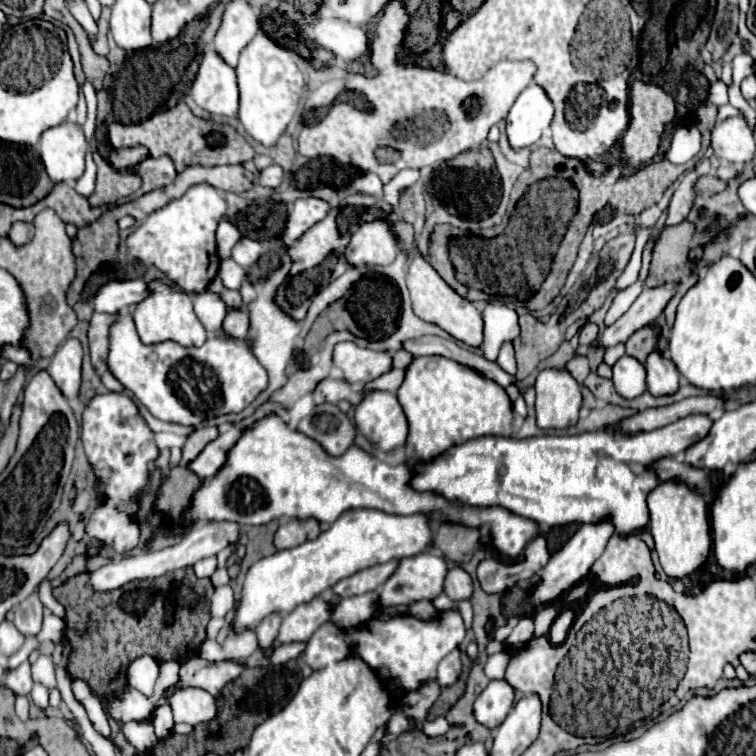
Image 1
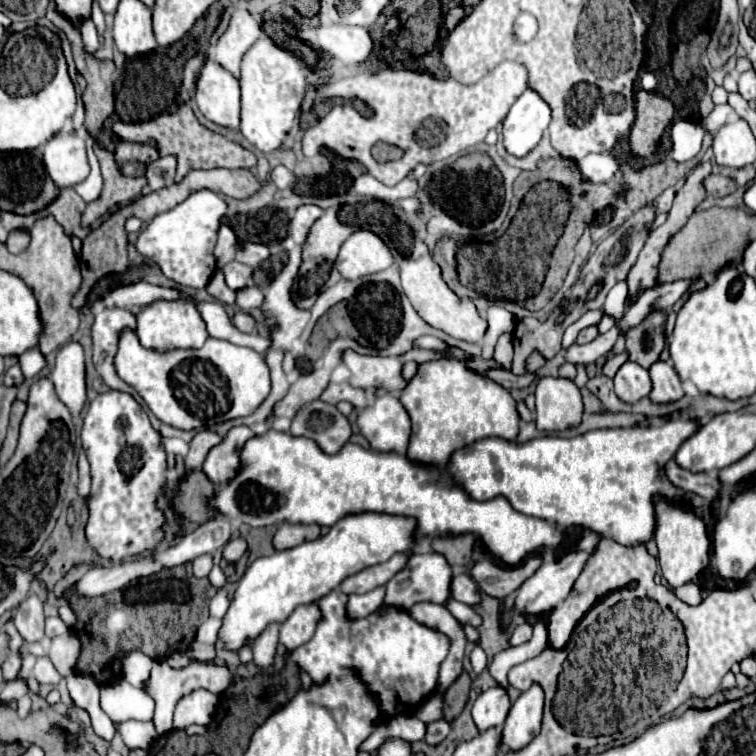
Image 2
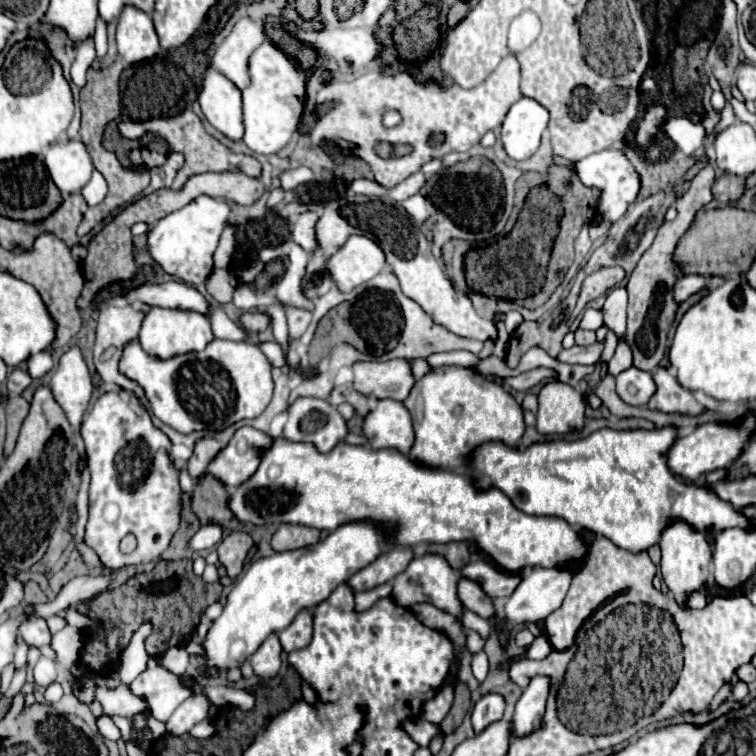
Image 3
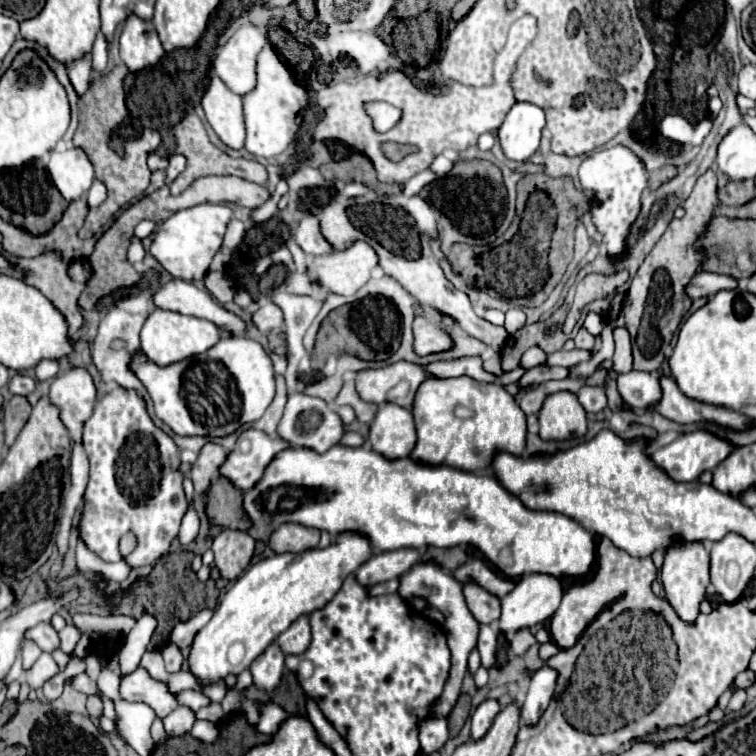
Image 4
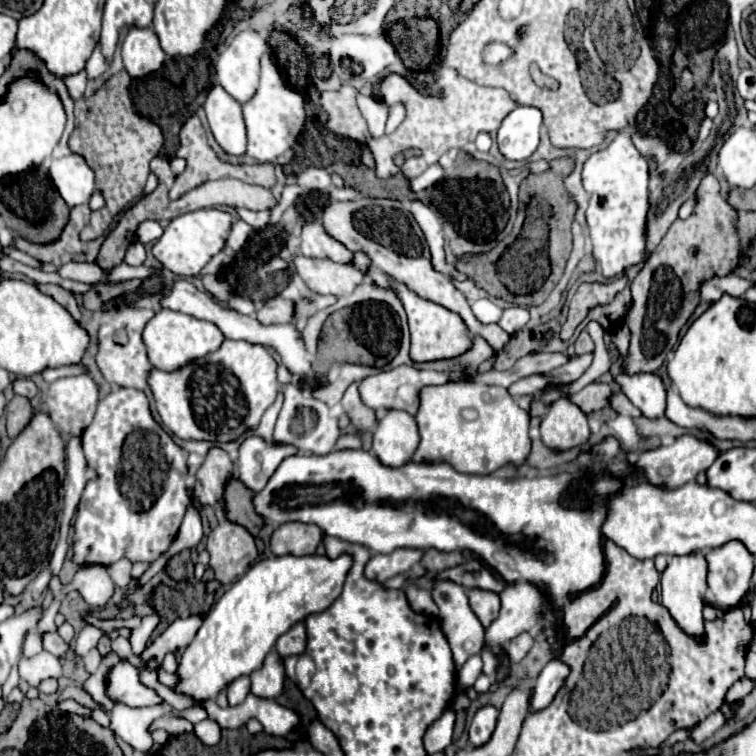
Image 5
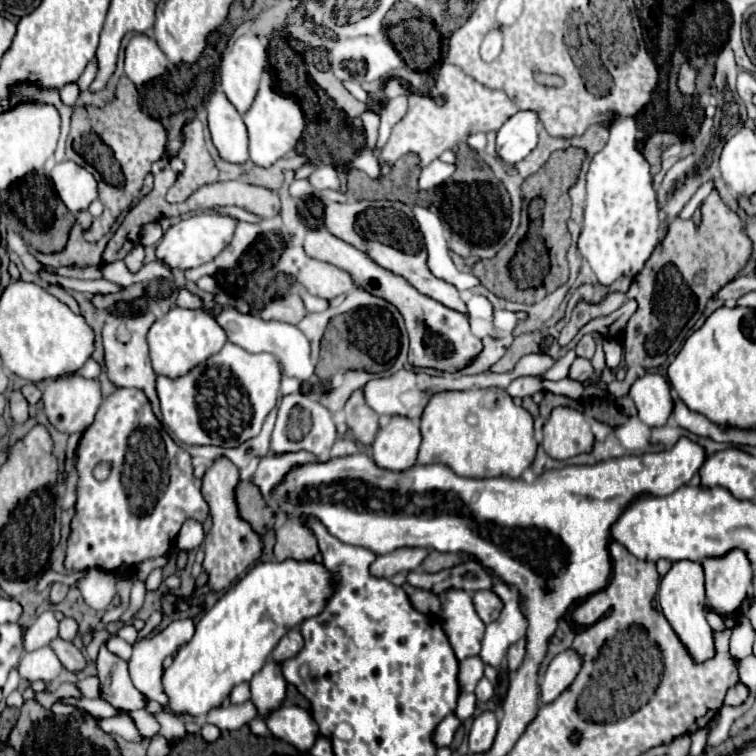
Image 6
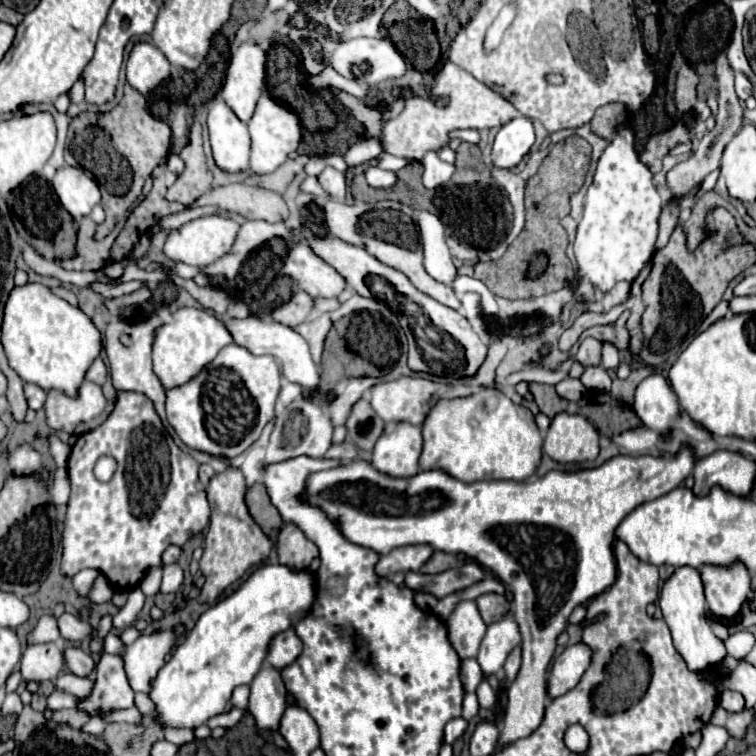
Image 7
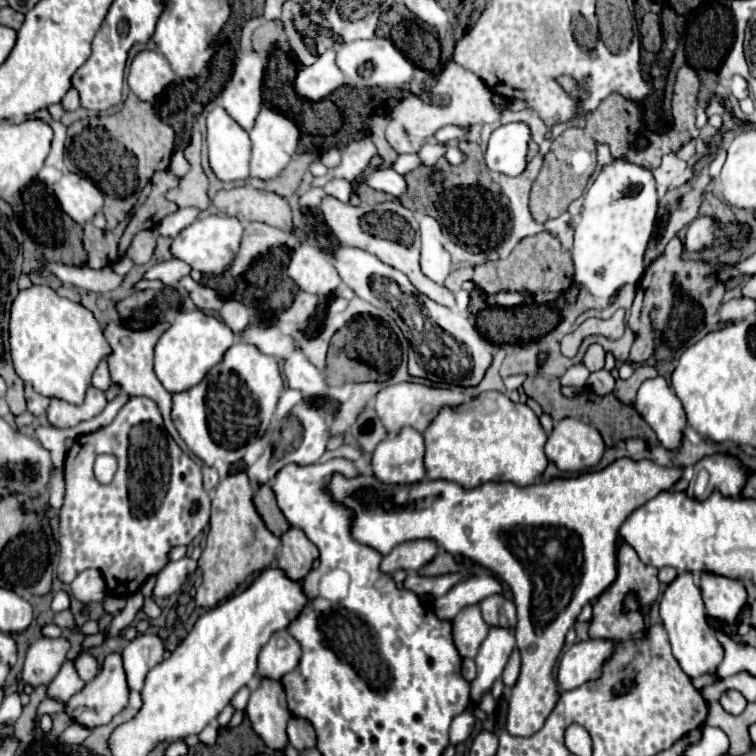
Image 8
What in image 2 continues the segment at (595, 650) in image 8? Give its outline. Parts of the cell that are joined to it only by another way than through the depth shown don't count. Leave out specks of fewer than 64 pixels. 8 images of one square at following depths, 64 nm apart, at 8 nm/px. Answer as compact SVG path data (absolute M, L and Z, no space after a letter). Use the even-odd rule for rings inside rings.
M534 684L512 704L508 718L500 730L502 752L518 752L538 736L542 722L542 706L544 696L538 684Z

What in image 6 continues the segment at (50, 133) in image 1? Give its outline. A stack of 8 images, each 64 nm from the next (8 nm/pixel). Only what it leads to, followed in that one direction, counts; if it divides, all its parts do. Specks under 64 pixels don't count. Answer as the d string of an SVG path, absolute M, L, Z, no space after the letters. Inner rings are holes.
M64 160L54 166L52 182L60 200L68 206L70 212L86 210L98 196L94 176L72 160Z

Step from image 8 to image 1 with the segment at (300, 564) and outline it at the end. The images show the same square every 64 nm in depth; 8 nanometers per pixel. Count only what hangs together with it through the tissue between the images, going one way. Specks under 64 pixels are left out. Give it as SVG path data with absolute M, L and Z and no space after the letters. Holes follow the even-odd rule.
M306 518L306 520L290 520L280 524L280 528L276 530L274 536L274 544L278 550L286 550L286 548L294 548L306 540L314 540L314 536L318 536L320 532L320 524L314 518Z

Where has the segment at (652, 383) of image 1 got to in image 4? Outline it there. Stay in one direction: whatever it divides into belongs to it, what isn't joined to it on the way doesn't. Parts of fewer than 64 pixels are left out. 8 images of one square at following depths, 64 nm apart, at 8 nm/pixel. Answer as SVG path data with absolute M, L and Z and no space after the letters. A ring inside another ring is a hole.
M660 376L660 388L662 388L662 398L650 406L652 412L658 412L674 422L700 422L700 420L712 420L720 426L730 426L730 428L746 428L748 416L734 414L726 408L710 406L704 402L698 402L694 398L688 398L686 394L680 392L678 384L674 382L672 376Z

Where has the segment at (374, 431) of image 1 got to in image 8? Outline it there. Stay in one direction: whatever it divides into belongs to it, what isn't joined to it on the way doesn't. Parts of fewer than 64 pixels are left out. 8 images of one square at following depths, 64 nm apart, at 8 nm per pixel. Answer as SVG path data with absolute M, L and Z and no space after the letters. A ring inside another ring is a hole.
M404 426L398 434L388 434L372 454L372 472L378 480L386 480L386 484L412 484L414 480L422 480L424 470L424 440L422 434L410 426Z

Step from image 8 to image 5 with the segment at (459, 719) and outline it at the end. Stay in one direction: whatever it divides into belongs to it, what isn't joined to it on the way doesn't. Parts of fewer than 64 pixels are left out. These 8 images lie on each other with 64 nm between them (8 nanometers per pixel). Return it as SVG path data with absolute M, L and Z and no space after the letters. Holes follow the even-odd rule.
M446 710L424 734L424 748L428 754L442 752L452 742L452 728L454 728L454 710Z

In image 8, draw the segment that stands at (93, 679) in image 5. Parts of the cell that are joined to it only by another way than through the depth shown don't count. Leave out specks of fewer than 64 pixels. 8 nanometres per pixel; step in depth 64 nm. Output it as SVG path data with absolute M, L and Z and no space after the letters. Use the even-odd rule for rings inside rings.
M66 662L58 676L48 684L48 694L58 700L68 700L72 694L80 692L86 686L86 682L76 674L72 662Z

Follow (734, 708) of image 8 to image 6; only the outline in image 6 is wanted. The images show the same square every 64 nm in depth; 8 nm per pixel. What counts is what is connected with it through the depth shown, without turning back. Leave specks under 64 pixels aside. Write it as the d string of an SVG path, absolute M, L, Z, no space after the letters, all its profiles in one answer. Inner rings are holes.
M730 688L728 694L726 694L726 700L724 704L730 704L730 706L740 706L742 702L746 702L746 698L750 696L750 690L748 688Z

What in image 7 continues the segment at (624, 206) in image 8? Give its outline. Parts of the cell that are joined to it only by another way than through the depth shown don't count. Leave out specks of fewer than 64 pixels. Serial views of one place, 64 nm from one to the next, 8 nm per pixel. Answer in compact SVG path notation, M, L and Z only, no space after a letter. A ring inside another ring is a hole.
M626 122L616 128L588 186L584 216L574 240L580 276L588 276L600 292L608 292L618 280L636 278L656 250L660 210L662 198L652 184L652 172L640 162L634 150L632 124Z

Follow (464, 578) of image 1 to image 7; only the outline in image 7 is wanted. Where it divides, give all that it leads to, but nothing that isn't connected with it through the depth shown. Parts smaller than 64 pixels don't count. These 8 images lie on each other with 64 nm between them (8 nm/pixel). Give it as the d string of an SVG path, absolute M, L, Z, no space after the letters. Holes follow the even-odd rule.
M482 594L476 598L476 604L478 604L480 616L486 624L500 620L510 610L510 602L500 594Z

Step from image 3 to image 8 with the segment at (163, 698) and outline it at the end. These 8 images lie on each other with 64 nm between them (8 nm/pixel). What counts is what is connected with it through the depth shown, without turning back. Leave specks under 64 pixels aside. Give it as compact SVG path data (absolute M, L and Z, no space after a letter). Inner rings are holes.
M108 654L98 676L68 700L68 714L72 716L72 720L76 720L84 726L90 726L90 728L102 726L102 724L108 724L116 714L120 714L128 706L128 698L130 698L130 690L126 684L122 656L120 654Z

